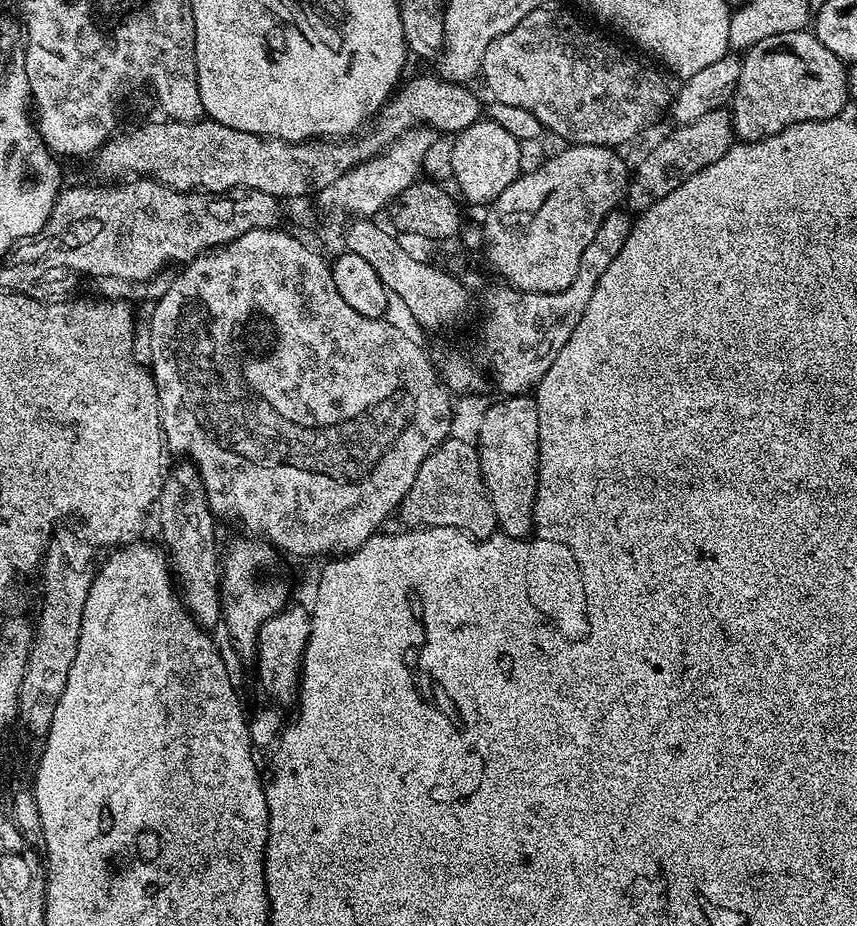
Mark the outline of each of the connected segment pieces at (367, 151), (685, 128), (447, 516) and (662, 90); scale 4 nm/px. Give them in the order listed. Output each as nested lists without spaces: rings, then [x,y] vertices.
[[[439,75],[418,76],[407,80],[394,95],[381,105],[374,124],[376,128],[370,138],[358,136],[349,140],[331,140],[324,138],[324,180],[334,182],[348,169],[369,160],[383,151],[396,138],[415,126],[425,126],[433,131],[457,134],[478,121],[482,114],[482,104],[467,85],[450,83]]]
[[[717,110],[702,114],[692,122],[676,124],[669,136],[664,136],[640,161],[631,173],[626,189],[626,203],[632,214],[643,214],[654,202],[658,202],[670,190],[674,190],[686,178],[698,174],[706,166],[718,162],[727,154],[734,143],[732,117],[727,111]]]
[[[449,438],[433,449],[422,466],[418,466],[418,474],[399,506],[398,516],[408,526],[423,526],[428,530],[434,526],[450,526],[473,540],[493,535],[497,531],[496,515],[480,473],[475,443]]]
[[[535,8],[510,30],[490,46],[482,65],[482,80],[488,83],[492,100],[506,102],[506,106],[522,106],[530,110],[534,118],[549,133],[561,136],[569,145],[593,144],[594,146],[619,146],[632,140],[647,124],[652,124],[660,116],[660,111],[670,104],[668,84],[652,68],[647,68],[640,60],[635,60],[628,52],[623,52],[612,40],[607,40],[600,32],[587,28],[578,17],[564,8]]]

